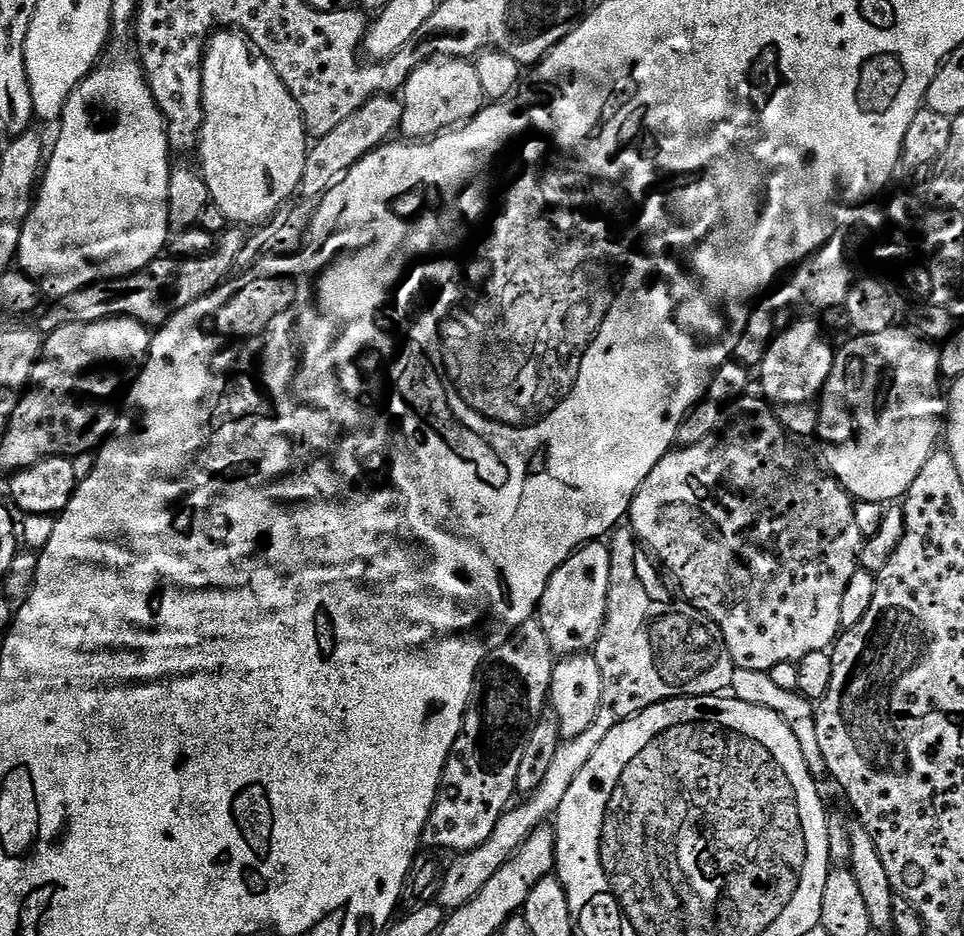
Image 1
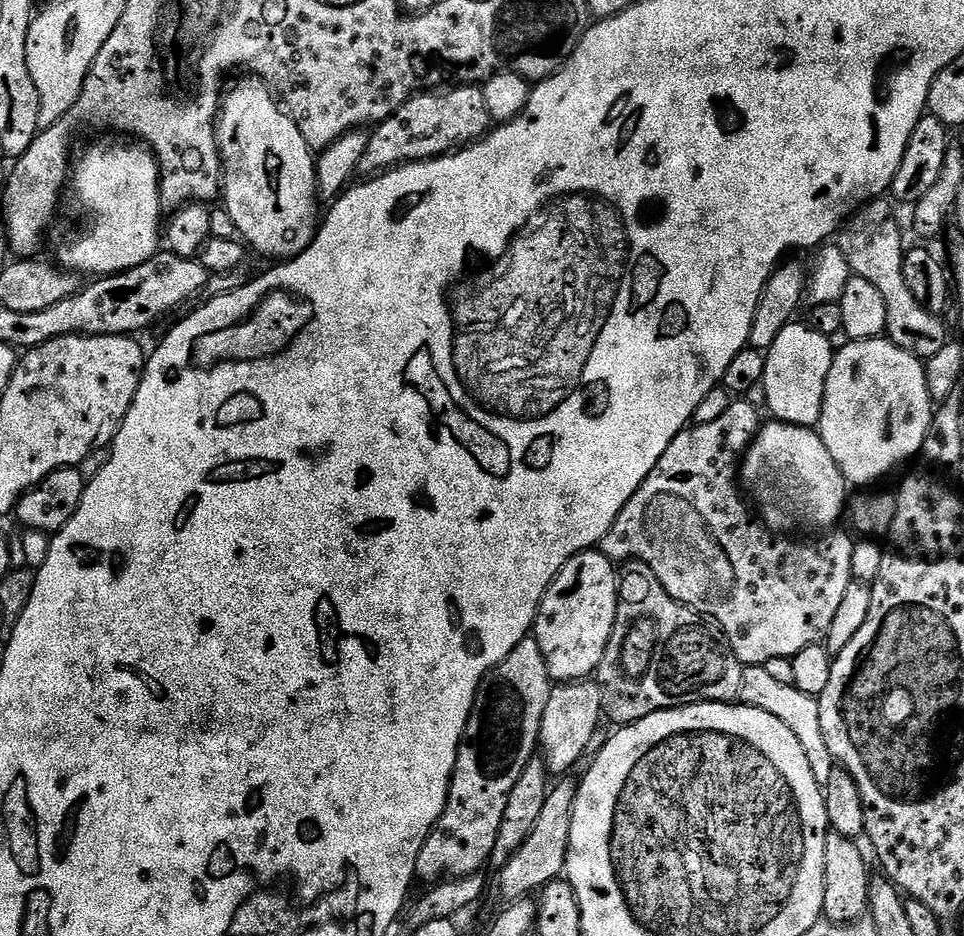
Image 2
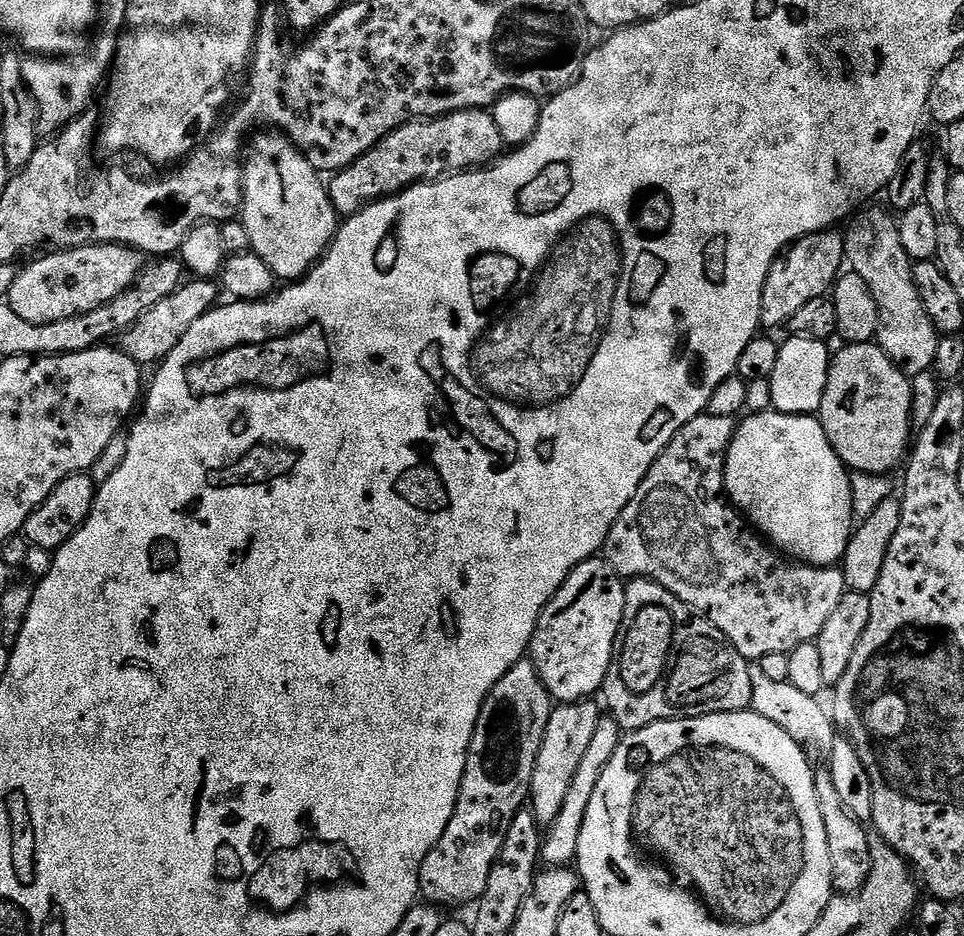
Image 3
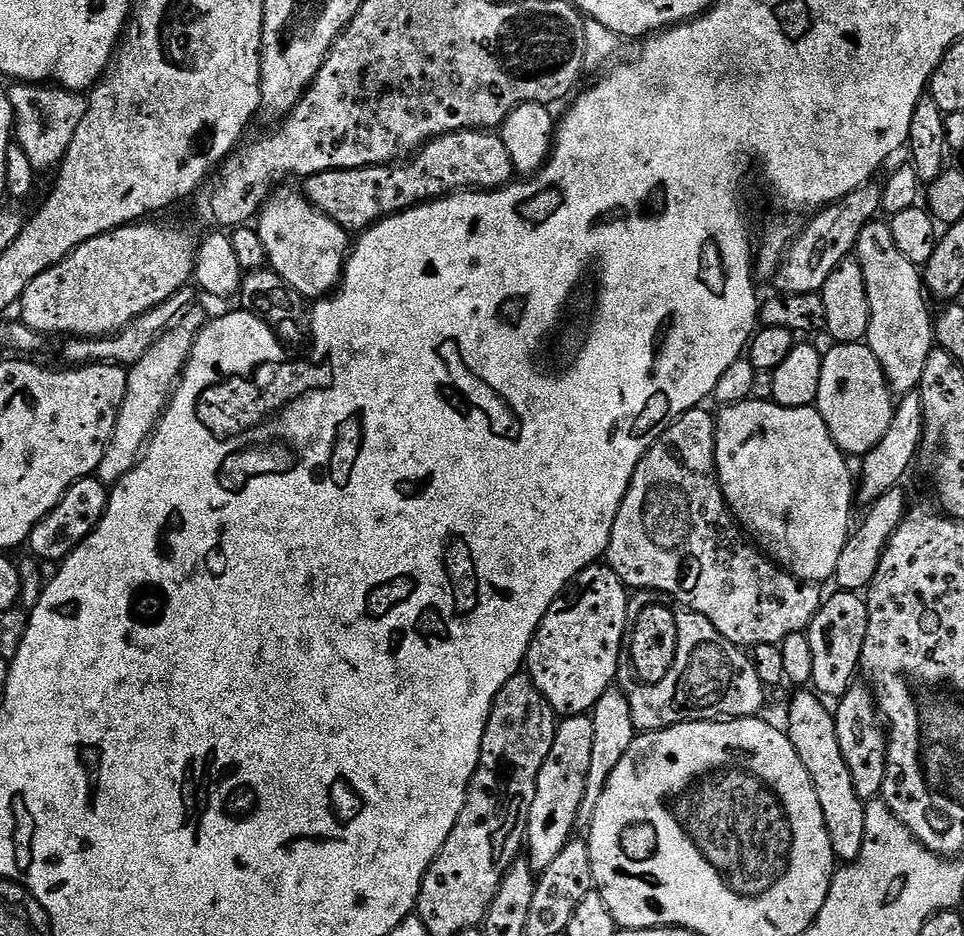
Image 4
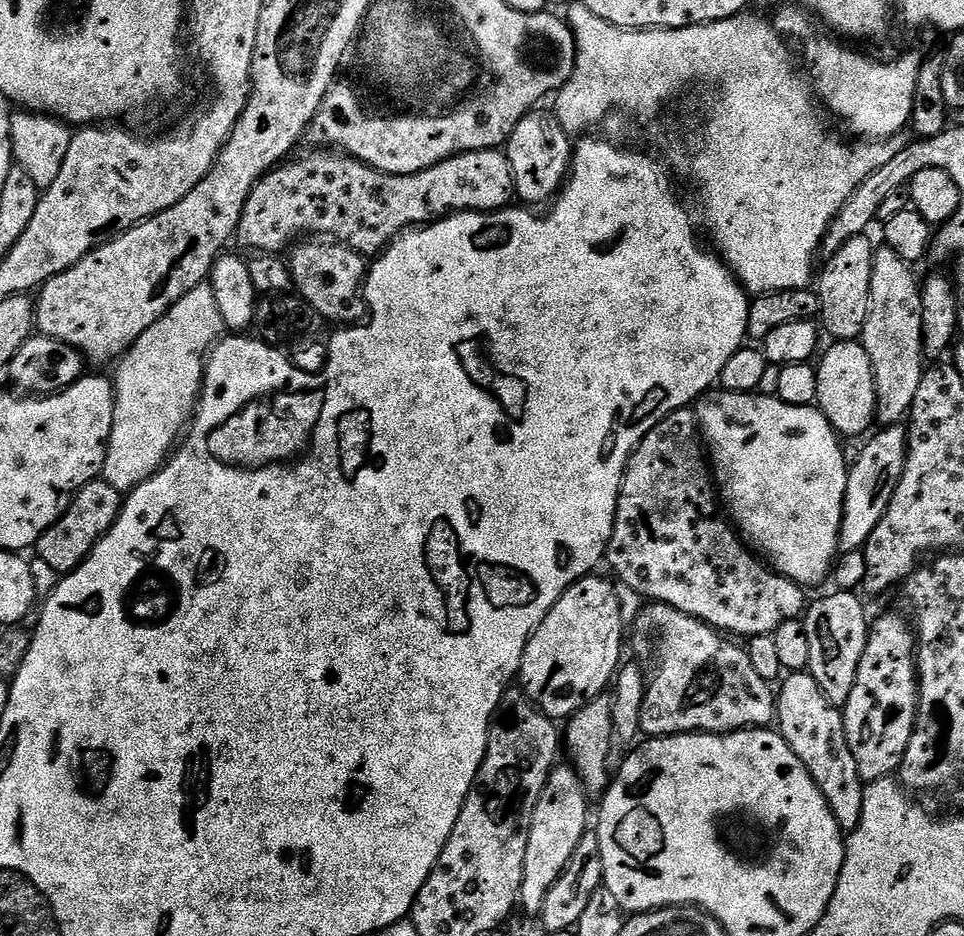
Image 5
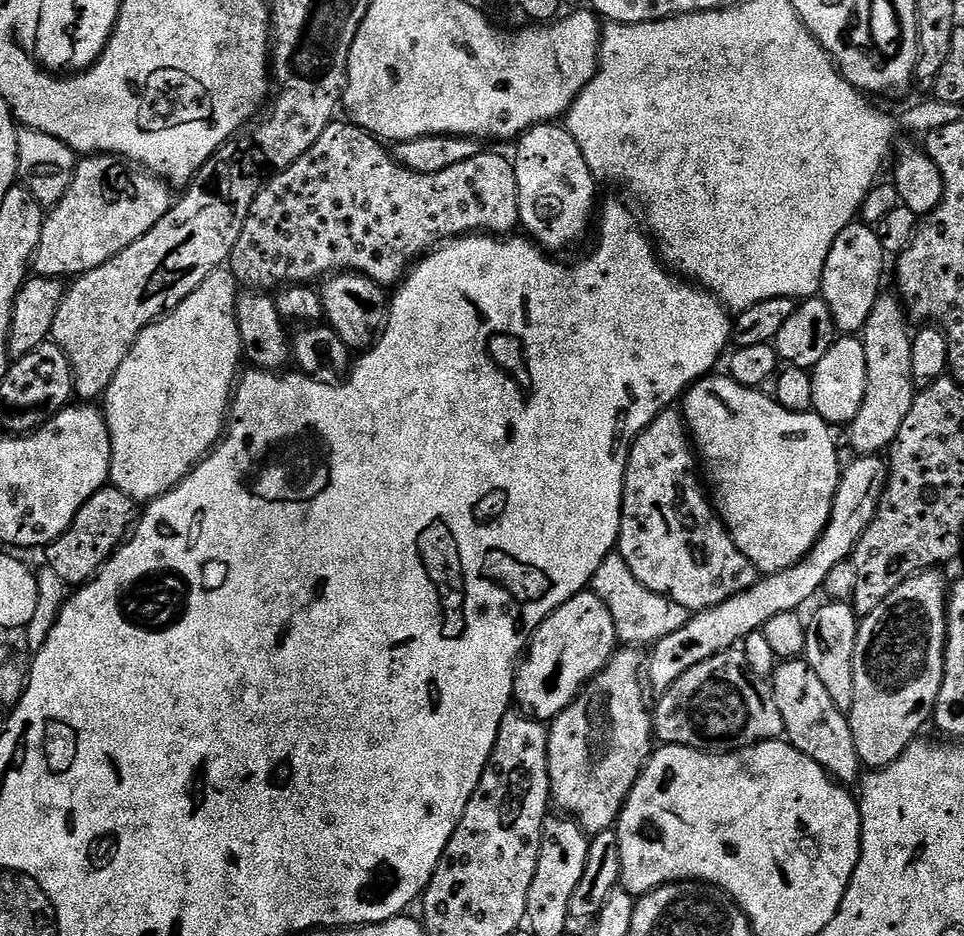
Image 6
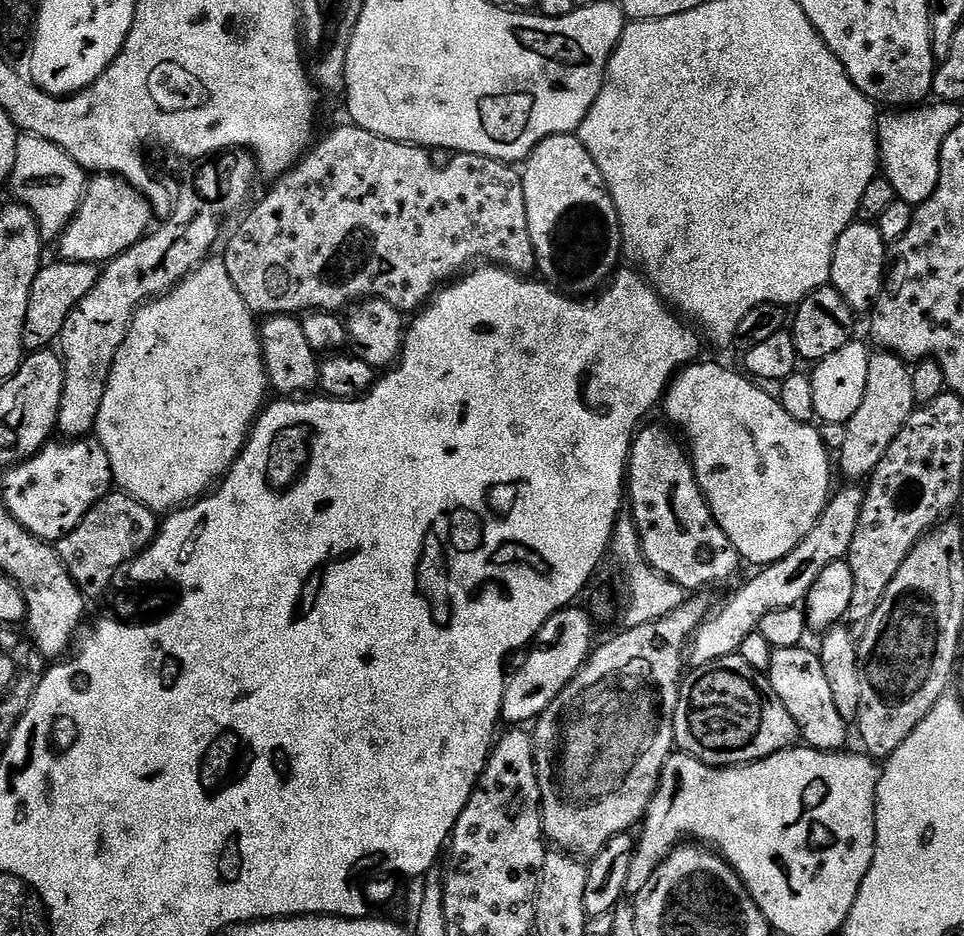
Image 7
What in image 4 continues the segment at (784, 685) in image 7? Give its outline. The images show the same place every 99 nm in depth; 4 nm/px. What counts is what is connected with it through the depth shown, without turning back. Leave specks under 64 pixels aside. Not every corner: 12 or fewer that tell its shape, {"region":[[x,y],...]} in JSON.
{"region":[[815,691],[788,708],[788,740],[814,782],[837,861],[855,862],[865,801]]}

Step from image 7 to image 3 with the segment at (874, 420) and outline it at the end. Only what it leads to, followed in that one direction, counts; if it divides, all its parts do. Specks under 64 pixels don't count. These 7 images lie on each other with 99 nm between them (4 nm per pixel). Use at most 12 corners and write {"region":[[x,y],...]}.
{"region":[[857,211],[844,259],[878,306],[875,343],[914,377],[941,337],[897,217]]}

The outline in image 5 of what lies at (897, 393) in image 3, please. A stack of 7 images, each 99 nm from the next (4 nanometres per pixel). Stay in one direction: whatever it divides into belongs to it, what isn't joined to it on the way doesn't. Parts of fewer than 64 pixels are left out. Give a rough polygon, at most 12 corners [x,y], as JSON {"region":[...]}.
{"region":[[842,340],[815,369],[815,403],[841,437],[876,418],[863,343]]}

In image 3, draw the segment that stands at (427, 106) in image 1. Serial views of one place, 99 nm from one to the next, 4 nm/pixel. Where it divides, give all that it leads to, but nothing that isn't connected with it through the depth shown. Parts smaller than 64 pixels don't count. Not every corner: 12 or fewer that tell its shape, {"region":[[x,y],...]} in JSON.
{"region":[[487,108],[417,118],[326,184],[347,218],[411,184],[491,165]]}

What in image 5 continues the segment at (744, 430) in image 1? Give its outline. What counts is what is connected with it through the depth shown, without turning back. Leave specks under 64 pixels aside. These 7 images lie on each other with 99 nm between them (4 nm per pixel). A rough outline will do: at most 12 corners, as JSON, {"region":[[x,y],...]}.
{"region":[[691,407],[632,451],[606,564],[645,601],[770,636],[805,589],[722,515]]}

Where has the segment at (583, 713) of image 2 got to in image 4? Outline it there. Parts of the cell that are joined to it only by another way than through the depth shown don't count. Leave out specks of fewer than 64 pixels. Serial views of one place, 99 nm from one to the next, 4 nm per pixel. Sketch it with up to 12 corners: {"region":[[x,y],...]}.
{"region":[[591,715],[563,717],[538,770],[526,859],[544,872],[580,820]]}

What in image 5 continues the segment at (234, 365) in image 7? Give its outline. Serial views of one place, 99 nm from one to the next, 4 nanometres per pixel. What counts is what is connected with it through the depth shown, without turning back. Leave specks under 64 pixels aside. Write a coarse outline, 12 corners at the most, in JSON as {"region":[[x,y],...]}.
{"region":[[190,290],[124,353],[103,480],[164,467],[224,331]]}

